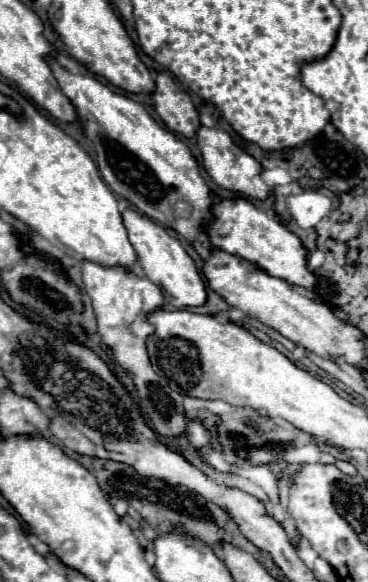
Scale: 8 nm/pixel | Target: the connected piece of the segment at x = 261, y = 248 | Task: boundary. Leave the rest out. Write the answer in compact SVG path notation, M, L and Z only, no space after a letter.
M221 200L213 204L213 216L215 224L209 226L209 236L213 248L221 248L229 254L241 256L267 274L287 280L289 284L301 286L313 294L317 294L317 286L321 286L321 278L309 268L309 250L303 246L303 242L279 220L269 218L265 212L257 210L249 200Z

